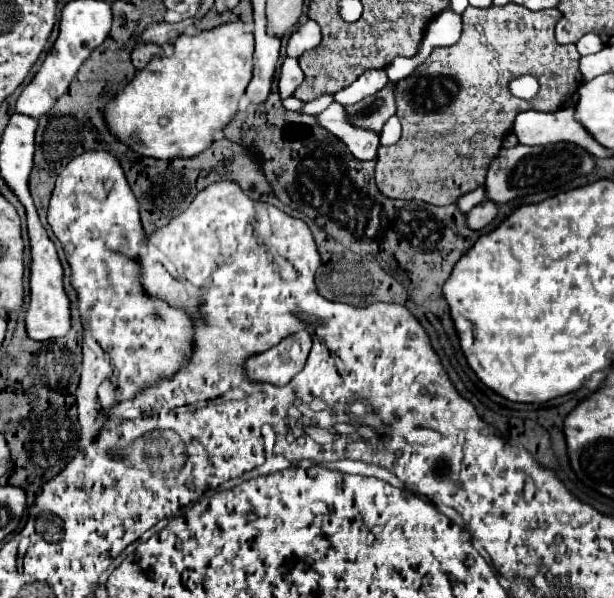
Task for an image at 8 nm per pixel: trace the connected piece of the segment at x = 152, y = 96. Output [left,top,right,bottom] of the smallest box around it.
[107,21,253,157]

